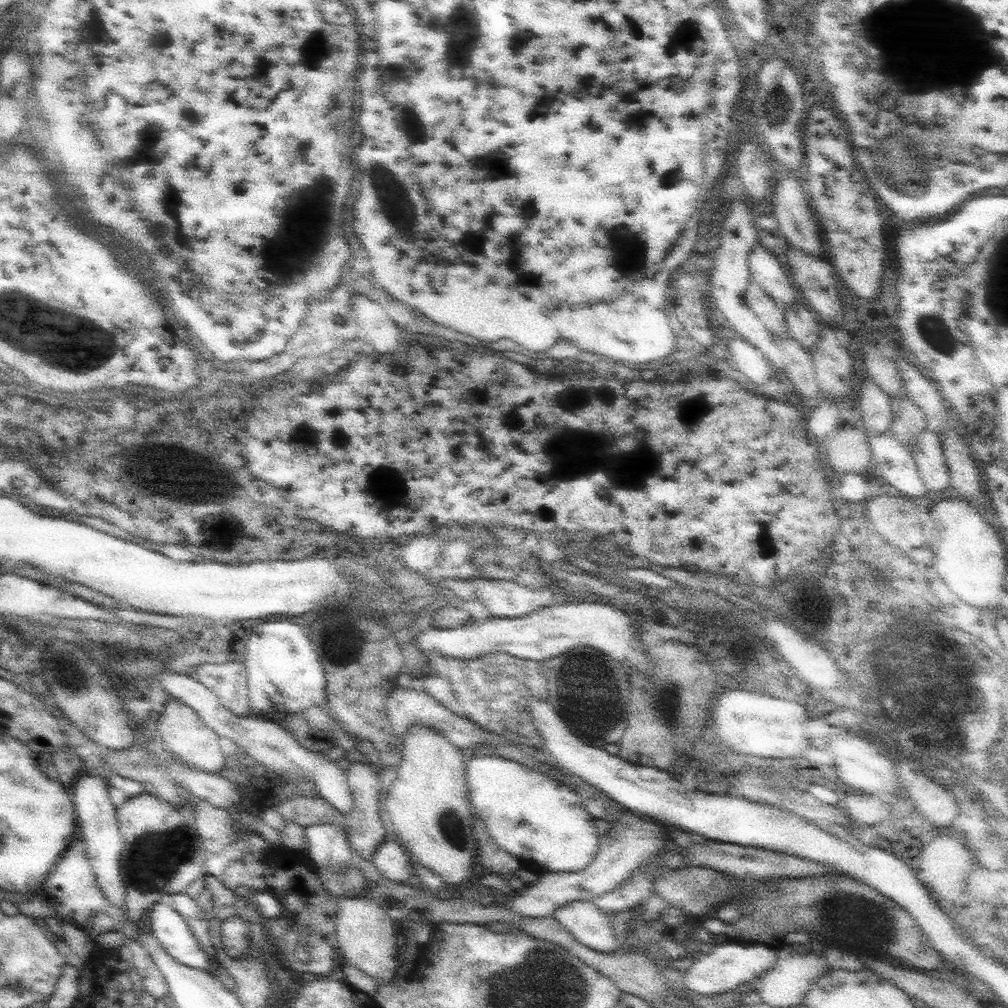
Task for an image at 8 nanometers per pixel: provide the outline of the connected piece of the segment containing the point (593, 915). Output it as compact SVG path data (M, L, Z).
M573 900L571 904L557 908L553 912L553 918L585 948L603 954L611 954L619 948L615 944L613 920L607 918L605 912L601 912L595 902Z

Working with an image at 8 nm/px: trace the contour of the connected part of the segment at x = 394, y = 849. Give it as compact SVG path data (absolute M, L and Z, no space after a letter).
M385 838L381 842L381 846L377 848L371 862L381 872L381 876L385 876L387 880L403 884L413 876L413 866L409 862L409 854L403 852L399 842L393 842L389 838Z

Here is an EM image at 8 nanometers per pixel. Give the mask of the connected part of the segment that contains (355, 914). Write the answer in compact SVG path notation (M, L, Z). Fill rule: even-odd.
M351 896L351 898L339 898L337 900L337 916L335 916L335 938L339 946L339 960L353 964L359 972L369 976L377 982L377 988L381 984L393 982L397 970L399 970L399 938L397 930L393 928L393 920L385 914L383 908L379 908L373 898L367 896Z

